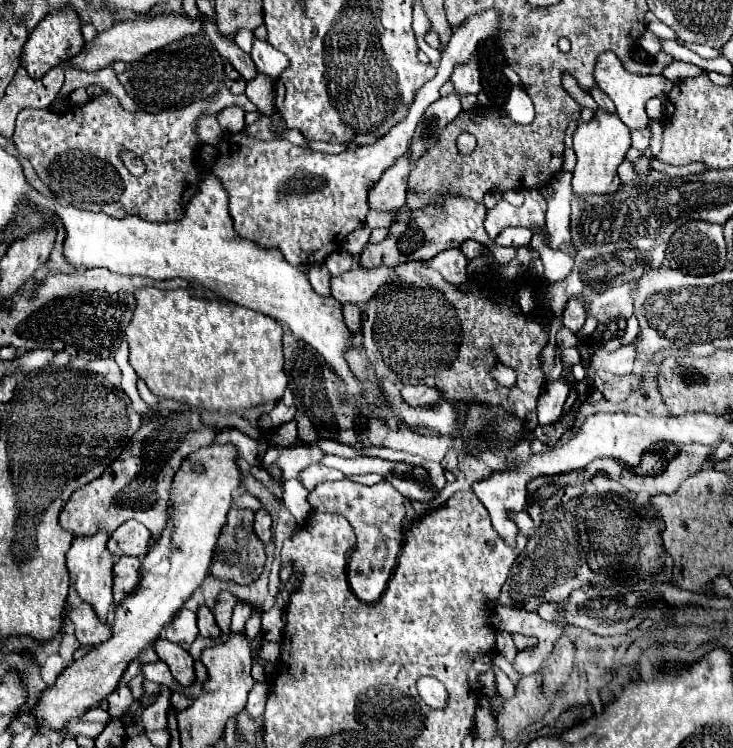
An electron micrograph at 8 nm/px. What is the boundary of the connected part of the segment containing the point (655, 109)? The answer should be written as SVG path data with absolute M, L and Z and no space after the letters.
M651 98L647 102L647 116L651 120L661 120L665 116L665 104L661 98Z

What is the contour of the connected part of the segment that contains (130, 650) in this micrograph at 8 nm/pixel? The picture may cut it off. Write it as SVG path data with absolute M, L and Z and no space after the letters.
M211 444L197 450L181 464L171 486L167 532L153 542L147 558L141 560L141 580L135 592L115 608L111 624L113 636L107 644L99 644L99 648L87 652L81 660L75 660L53 686L43 690L31 712L37 720L37 730L47 728L59 732L69 724L69 720L83 716L117 690L129 662L139 658L139 654L159 638L175 612L183 608L187 598L209 574L213 548L231 508L231 492L239 488L239 482L241 470L237 450L233 446Z

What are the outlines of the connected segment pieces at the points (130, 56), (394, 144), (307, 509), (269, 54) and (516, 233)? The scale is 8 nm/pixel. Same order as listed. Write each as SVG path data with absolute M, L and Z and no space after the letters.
M149 16L149 18L137 18L137 20L125 20L119 24L113 24L107 32L97 34L93 42L89 42L73 60L71 66L75 70L85 72L97 72L101 68L113 66L113 62L137 62L143 56L151 54L153 50L159 50L183 36L193 36L201 32L201 20L191 20L189 16Z
M487 10L483 14L475 14L475 16L467 18L467 22L459 30L453 32L447 48L443 50L441 64L437 66L437 76L433 80L429 80L423 88L417 90L415 100L411 102L407 116L399 124L395 124L375 144L359 146L357 150L347 150L343 154L331 156L331 154L321 154L321 152L297 148L281 138L271 140L271 142L259 142L259 140L247 138L243 132L235 134L235 136L223 134L221 144L219 144L219 158L213 166L213 172L215 172L215 176L219 176L219 180L223 182L223 186L229 192L229 214L233 218L233 228L235 228L237 236L259 244L259 248L279 250L289 264L303 268L305 274L309 272L309 266L323 264L329 254L333 254L339 246L343 246L347 234L365 226L365 216L369 212L369 208L367 208L369 190L377 184L377 180L383 176L383 172L387 168L391 168L395 164L395 160L407 152L407 144L409 144L409 140L415 132L415 126L417 126L419 118L423 116L425 108L429 104L433 104L435 100L439 100L439 88L451 78L453 68L469 64L477 56L477 44L495 34L497 22L499 22L499 14L495 10Z
M296 479L283 481L282 488L282 501L294 516L297 525L302 526L311 513L311 506L307 501L308 490Z
M261 40L253 42L251 58L253 58L259 74L265 74L273 80L277 80L283 74L283 70L287 70L287 66L289 66L289 60L285 54L275 50L269 42L261 42Z
M505 228L493 242L497 244L497 246L513 246L513 248L517 248L517 246L527 246L529 242L531 242L531 232L529 230L525 230L525 228Z

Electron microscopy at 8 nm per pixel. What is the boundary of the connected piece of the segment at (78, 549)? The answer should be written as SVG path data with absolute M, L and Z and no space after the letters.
M97 532L89 538L75 538L69 552L67 552L67 570L69 576L75 578L75 592L81 596L83 602L91 604L97 618L105 624L109 608L113 604L113 592L111 592L111 568L115 564L115 558L107 552L107 540L109 536L105 532Z

